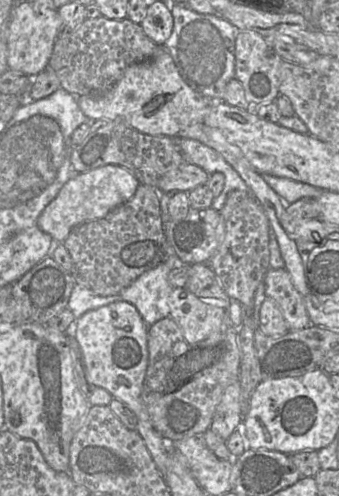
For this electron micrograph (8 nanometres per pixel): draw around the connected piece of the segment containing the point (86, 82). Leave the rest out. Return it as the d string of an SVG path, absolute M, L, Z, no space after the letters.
M100 16L85 19L73 32L58 36L47 69L58 77L60 88L76 97L102 95L120 80L128 66L155 58L162 47L145 35L140 24Z

